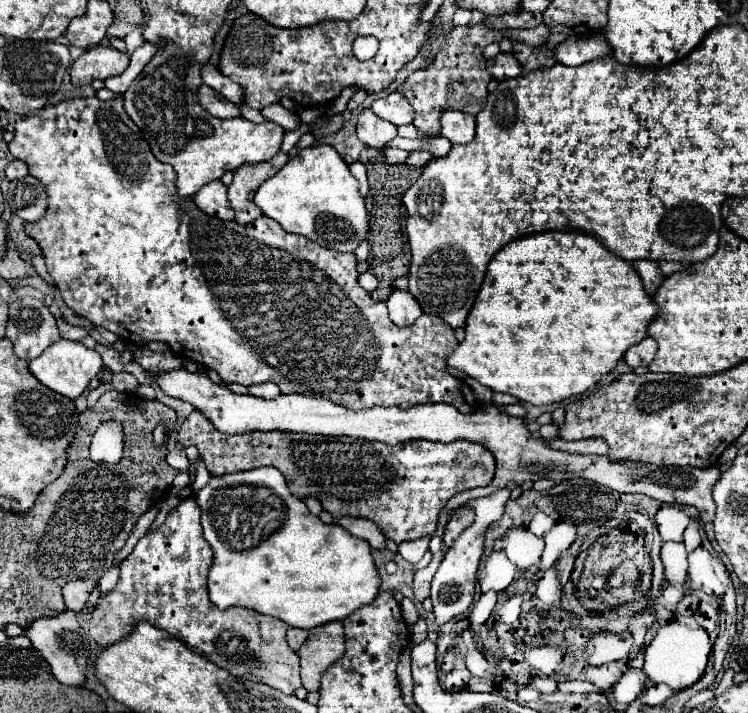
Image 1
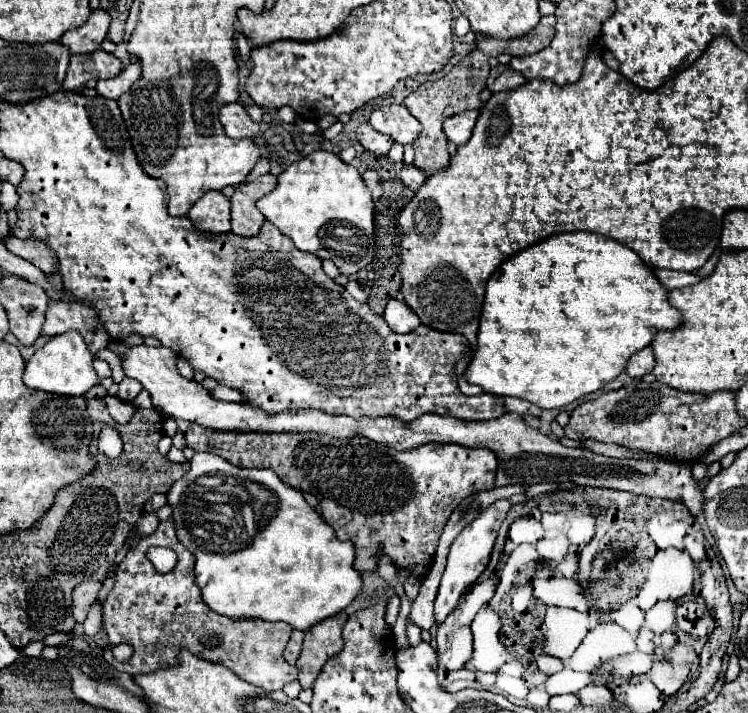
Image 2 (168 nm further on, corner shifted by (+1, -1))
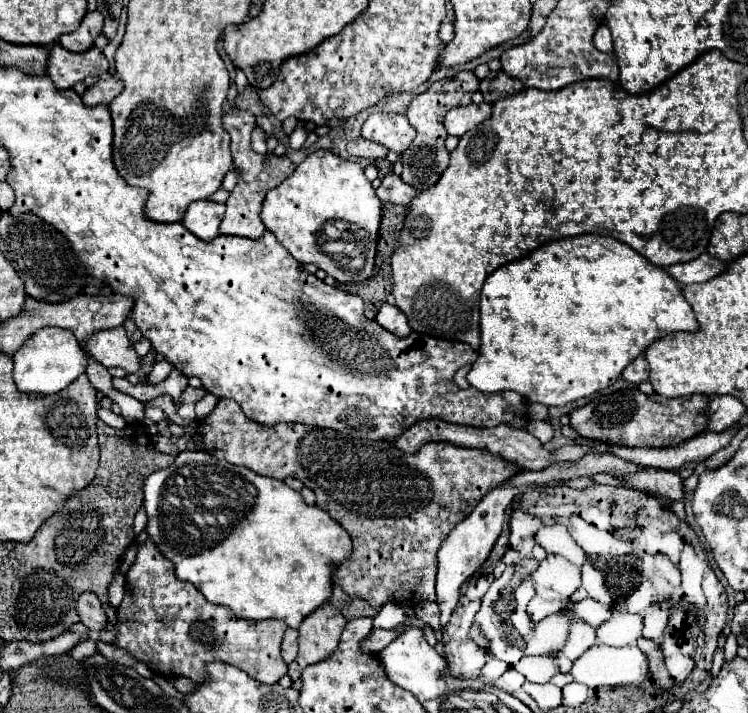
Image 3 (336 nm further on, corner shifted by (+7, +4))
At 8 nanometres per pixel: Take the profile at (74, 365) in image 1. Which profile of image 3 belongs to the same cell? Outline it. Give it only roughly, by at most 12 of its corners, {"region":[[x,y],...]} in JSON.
{"region":[[41,328],[13,354],[25,394],[55,394],[87,368],[73,332]]}

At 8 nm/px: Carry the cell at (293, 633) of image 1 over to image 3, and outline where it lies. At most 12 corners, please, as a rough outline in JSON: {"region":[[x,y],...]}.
{"region":[[287,628],[281,644],[285,664],[297,656],[297,630]]}

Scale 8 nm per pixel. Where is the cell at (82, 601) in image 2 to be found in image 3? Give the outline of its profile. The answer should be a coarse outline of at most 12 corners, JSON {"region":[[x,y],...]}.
{"region":[[93,592],[77,602],[81,622],[95,632],[105,630],[107,614]]}

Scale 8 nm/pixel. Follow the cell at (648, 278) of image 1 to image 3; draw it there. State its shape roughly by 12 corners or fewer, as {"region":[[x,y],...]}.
{"region":[[709,254],[667,272],[679,284],[707,282],[727,270],[727,264]]}

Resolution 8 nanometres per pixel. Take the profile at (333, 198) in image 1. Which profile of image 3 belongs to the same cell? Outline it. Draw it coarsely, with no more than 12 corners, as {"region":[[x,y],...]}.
{"region":[[309,154],[265,228],[337,282],[375,268],[381,208],[359,162]]}

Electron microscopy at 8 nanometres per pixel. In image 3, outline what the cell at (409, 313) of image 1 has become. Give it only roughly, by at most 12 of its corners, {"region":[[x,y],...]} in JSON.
{"region":[[383,304],[375,322],[391,334],[411,334],[407,318],[397,306]]}

